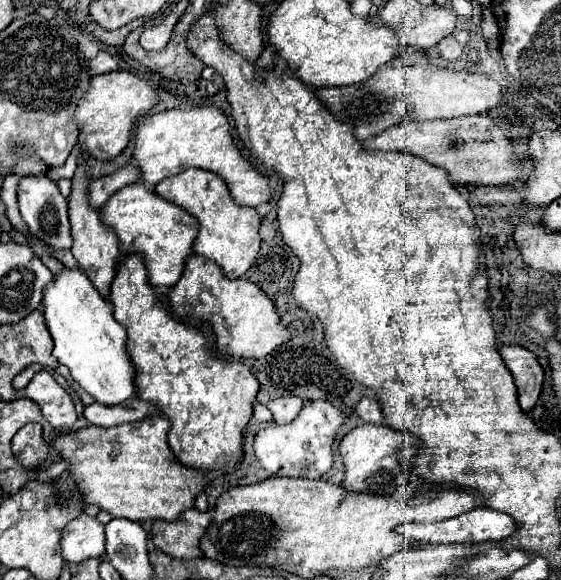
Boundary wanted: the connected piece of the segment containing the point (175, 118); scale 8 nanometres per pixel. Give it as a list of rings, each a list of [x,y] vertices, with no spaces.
[[[195,107],[189,111],[169,109],[155,115],[149,115],[137,127],[135,151],[133,157],[139,163],[143,179],[151,185],[157,185],[165,177],[173,177],[189,167],[209,169],[219,173],[227,183],[229,191],[239,205],[257,207],[273,197],[273,189],[269,187],[269,177],[259,173],[235,147],[231,137],[231,123],[223,111],[217,107]]]

